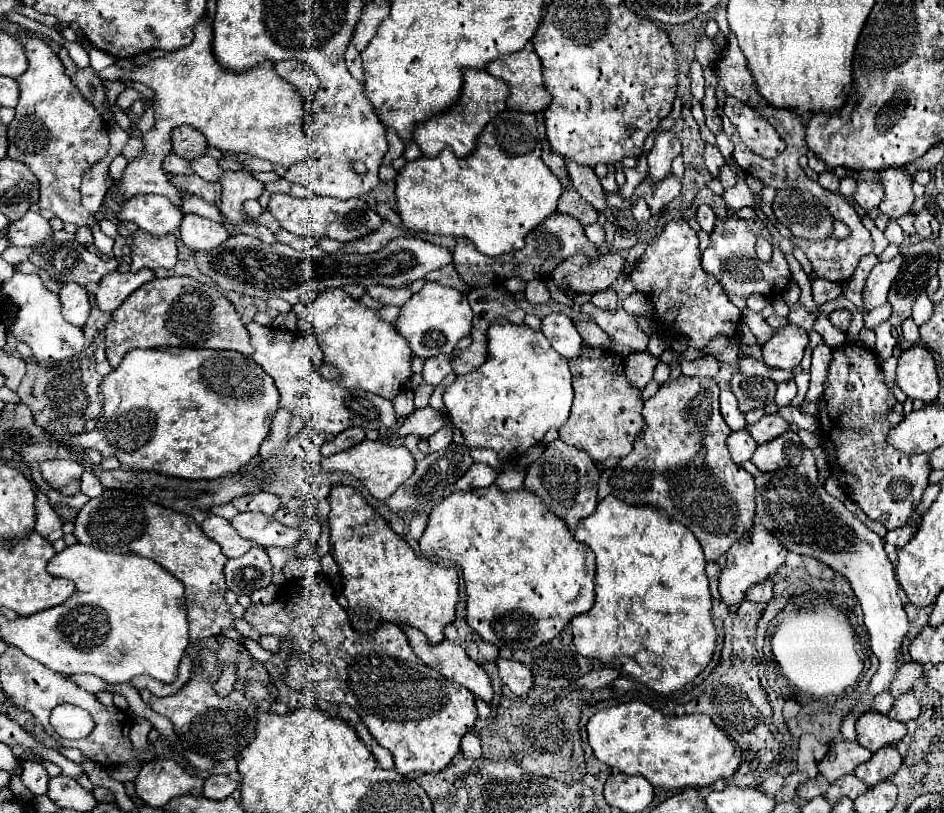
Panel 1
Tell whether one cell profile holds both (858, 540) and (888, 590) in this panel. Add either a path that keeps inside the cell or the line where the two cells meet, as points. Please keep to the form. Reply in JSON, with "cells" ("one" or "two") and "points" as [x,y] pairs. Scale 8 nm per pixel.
{"cells":"one","points":[[867,566]]}

